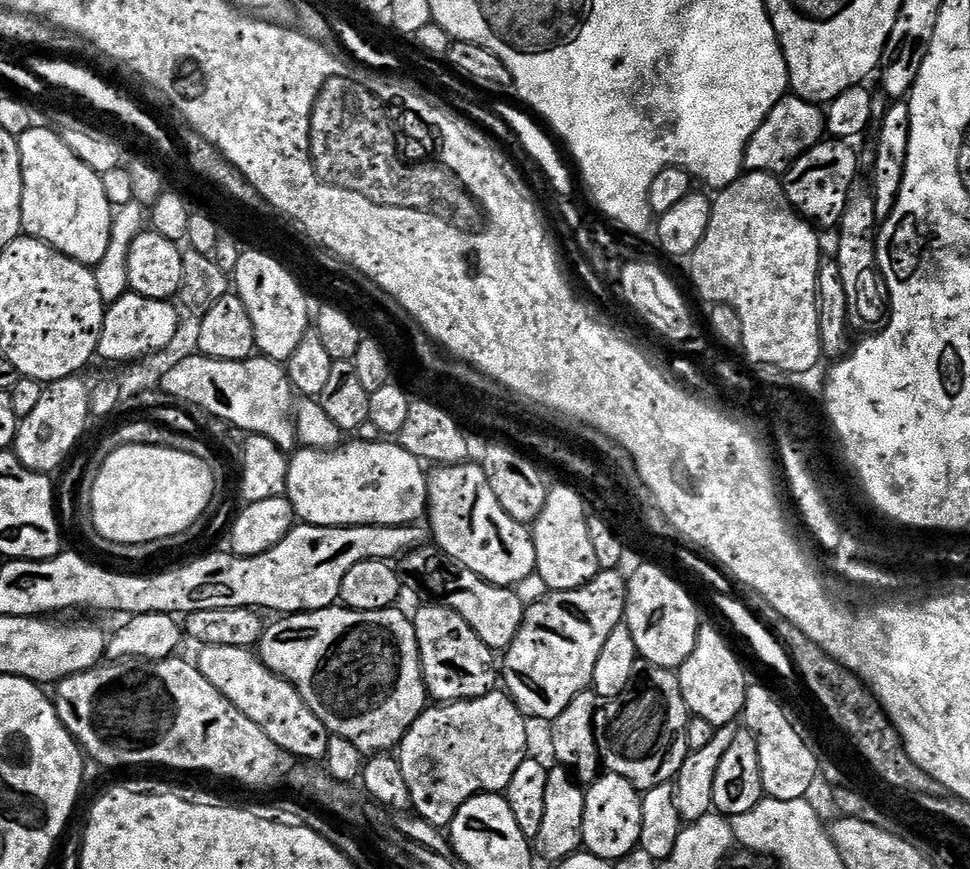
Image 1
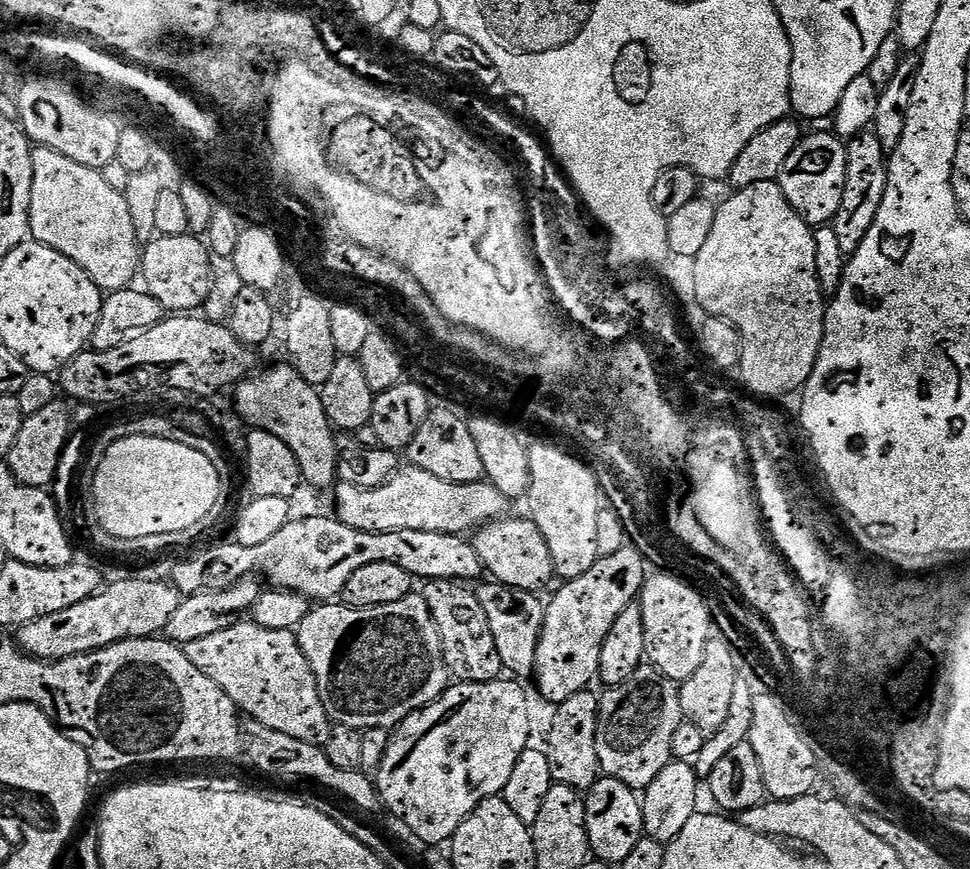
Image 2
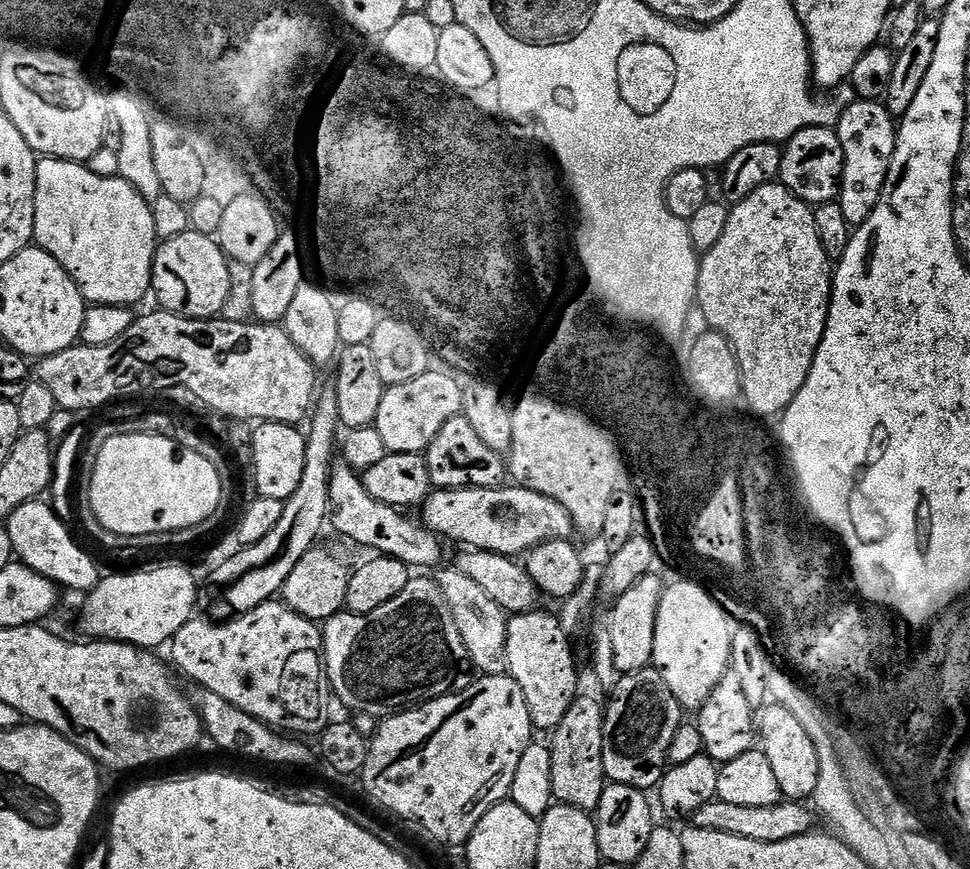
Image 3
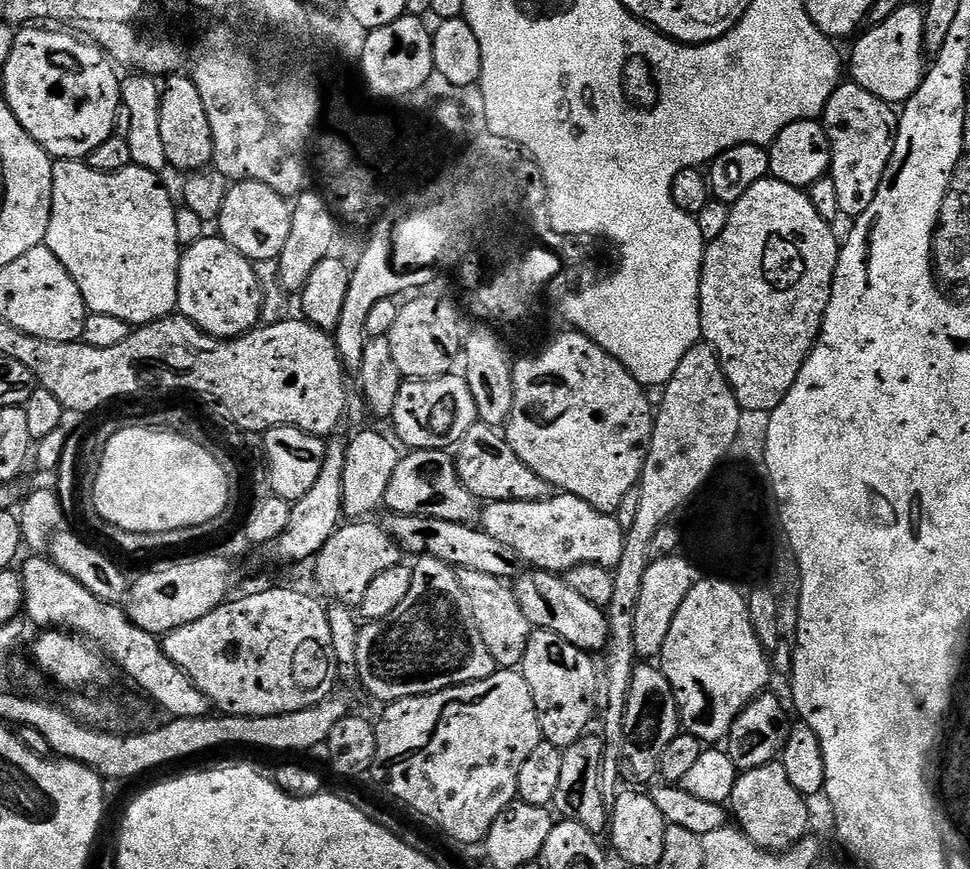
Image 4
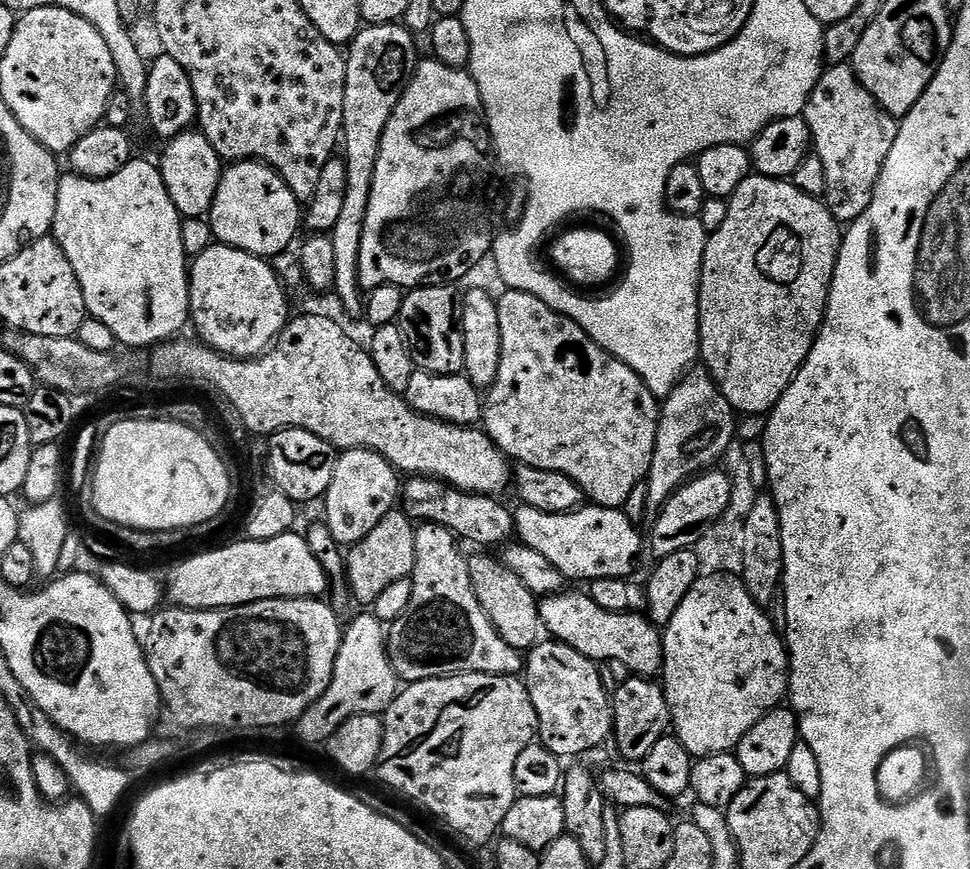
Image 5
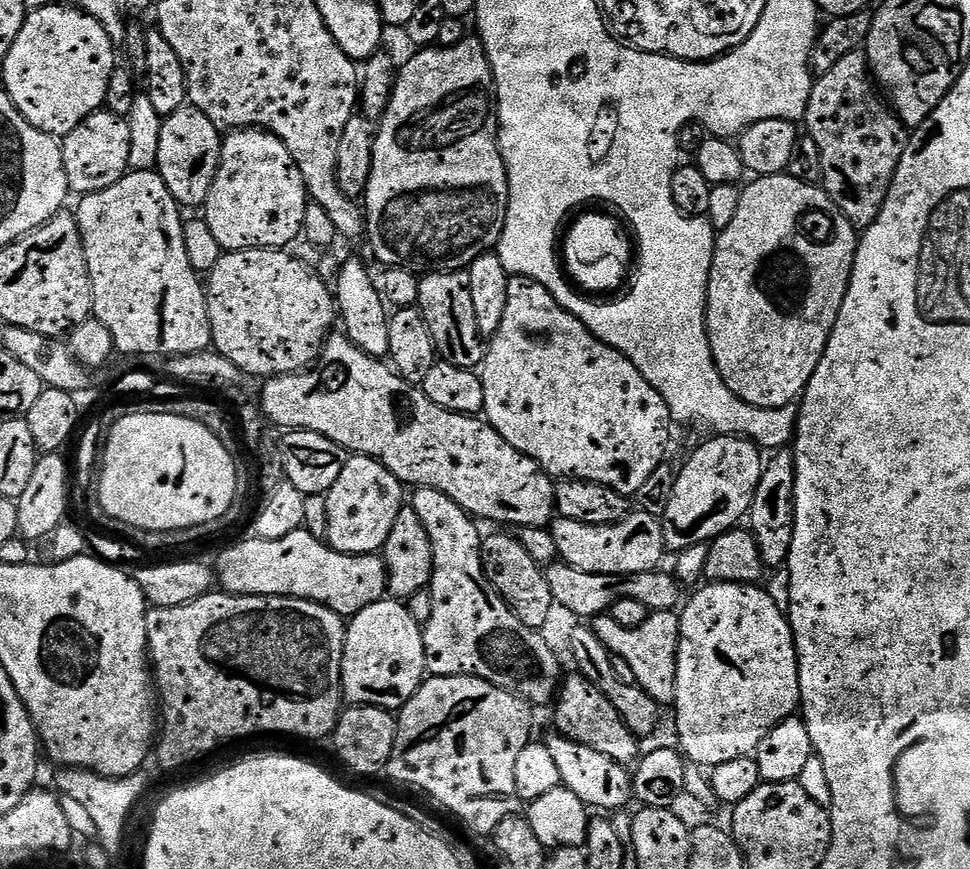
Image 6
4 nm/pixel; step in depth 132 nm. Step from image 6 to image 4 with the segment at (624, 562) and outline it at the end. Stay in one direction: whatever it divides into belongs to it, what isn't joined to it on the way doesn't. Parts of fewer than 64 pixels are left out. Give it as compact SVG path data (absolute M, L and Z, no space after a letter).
M553 494L538 502L485 503L478 524L490 538L498 538L498 542L518 550L525 565L557 574L567 574L579 564L601 564L603 568L615 569L618 558L622 558L626 531L615 515L599 512L590 502L567 494Z

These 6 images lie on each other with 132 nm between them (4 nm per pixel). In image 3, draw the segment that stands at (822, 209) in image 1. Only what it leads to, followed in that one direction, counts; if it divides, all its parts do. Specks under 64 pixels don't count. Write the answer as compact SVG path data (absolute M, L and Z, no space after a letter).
M804 128L783 145L782 151L784 157L778 180L798 199L815 206L839 197L844 173L844 151L835 128Z

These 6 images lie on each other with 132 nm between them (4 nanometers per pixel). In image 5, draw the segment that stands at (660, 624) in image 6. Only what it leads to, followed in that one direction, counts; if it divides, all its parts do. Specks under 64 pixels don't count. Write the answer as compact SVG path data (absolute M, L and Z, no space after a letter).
M565 590L556 593L555 596L546 596L539 601L540 605L540 623L546 629L549 637L568 644L578 654L586 658L603 662L603 660L617 660L624 668L629 668L629 673L642 676L645 678L656 678L661 675L664 667L664 637L661 629L648 619L647 615L636 613L636 610L627 612L611 612L602 610L598 602L592 600L591 595L580 592L571 592Z

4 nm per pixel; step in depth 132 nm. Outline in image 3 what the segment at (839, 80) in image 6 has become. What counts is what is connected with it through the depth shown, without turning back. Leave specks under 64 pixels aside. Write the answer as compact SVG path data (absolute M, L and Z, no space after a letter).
M857 98L844 111L835 129L844 151L844 173L838 203L842 206L842 214L846 214L846 222L859 226L866 222L866 218L870 218L874 206L878 206L878 198L882 198L896 149L898 124L888 112L887 103Z

